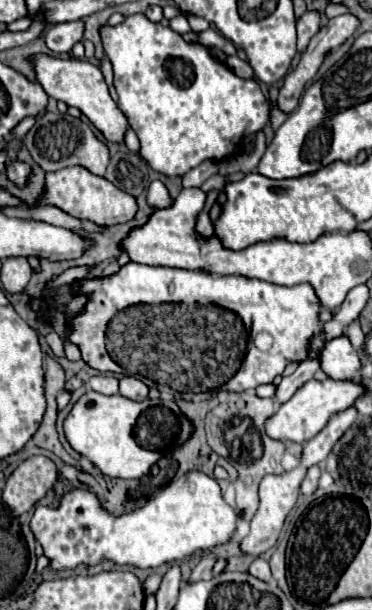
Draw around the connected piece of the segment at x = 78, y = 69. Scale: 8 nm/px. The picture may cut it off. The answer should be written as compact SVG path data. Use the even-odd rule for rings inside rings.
M44 53L32 55L30 63L36 71L36 81L44 87L48 97L54 97L56 101L64 101L66 105L80 109L92 121L92 125L104 133L108 141L118 141L118 143L124 141L128 121L124 113L120 113L114 99L110 97L108 85L104 83L104 77L96 65L82 59L60 59Z

